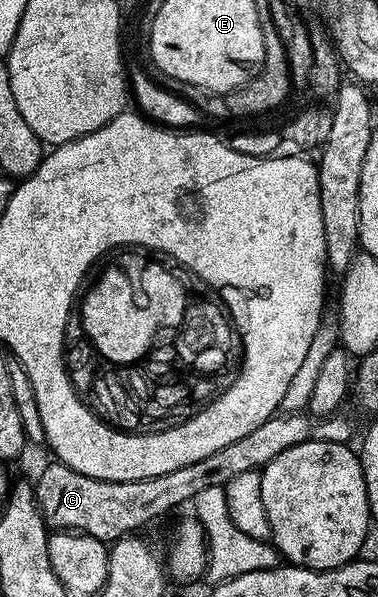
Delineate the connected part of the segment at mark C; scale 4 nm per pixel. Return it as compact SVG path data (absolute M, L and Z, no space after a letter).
M306 411L273 415L261 422L257 430L249 430L249 434L243 435L237 442L229 442L229 446L209 454L209 458L200 458L189 466L169 470L169 474L153 478L98 480L64 464L51 462L40 474L39 481L34 481L35 501L48 529L84 532L104 542L122 540L125 536L143 530L139 528L153 523L158 516L182 504L190 505L195 496L208 486L226 486L230 480L237 478L237 474L261 470L273 462L277 454L289 450L289 446L297 446L306 440L347 444L355 428L349 417L341 415L317 418L308 415Z

